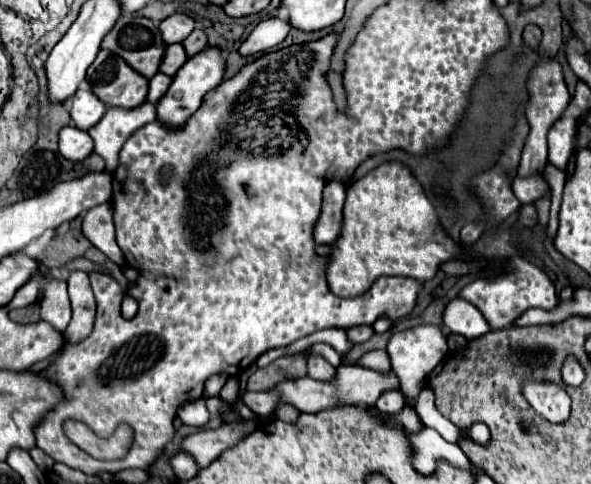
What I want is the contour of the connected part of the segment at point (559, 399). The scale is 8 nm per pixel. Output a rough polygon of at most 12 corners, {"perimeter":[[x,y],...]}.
{"perimeter":[[526,382],[524,396],[552,424],[570,416],[556,384]]}

